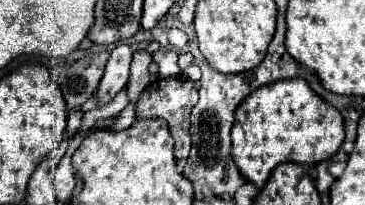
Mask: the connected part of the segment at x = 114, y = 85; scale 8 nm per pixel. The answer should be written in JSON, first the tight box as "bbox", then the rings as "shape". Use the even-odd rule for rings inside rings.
{"bbox":[98,45,132,105],"shape":[[[118,45],[112,49],[110,59],[106,63],[104,77],[98,85],[100,105],[110,103],[114,95],[126,87],[130,77],[130,61],[132,61],[132,49],[128,45]]]}

